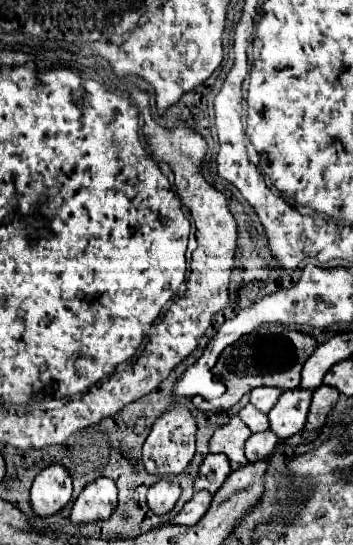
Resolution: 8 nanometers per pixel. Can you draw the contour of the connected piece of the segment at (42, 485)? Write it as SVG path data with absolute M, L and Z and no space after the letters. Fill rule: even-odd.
M52 464L44 468L32 484L30 504L36 516L52 516L60 512L72 498L72 480L64 466Z

